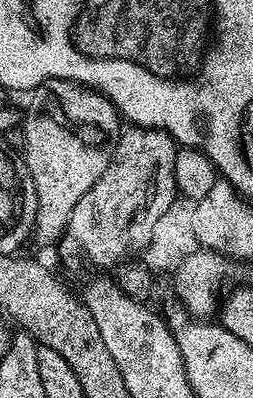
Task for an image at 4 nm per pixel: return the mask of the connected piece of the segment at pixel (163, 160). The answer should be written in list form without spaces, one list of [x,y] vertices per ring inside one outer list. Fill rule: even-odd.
[[[129,126],[121,132],[119,143],[112,151],[110,163],[99,177],[98,183],[74,207],[65,235],[57,244],[56,251],[59,251],[66,264],[76,264],[81,252],[92,264],[114,269],[131,258],[128,256],[141,254],[147,249],[150,240],[153,239],[155,224],[178,197],[174,171],[177,150],[178,146],[173,137],[160,129]]]

